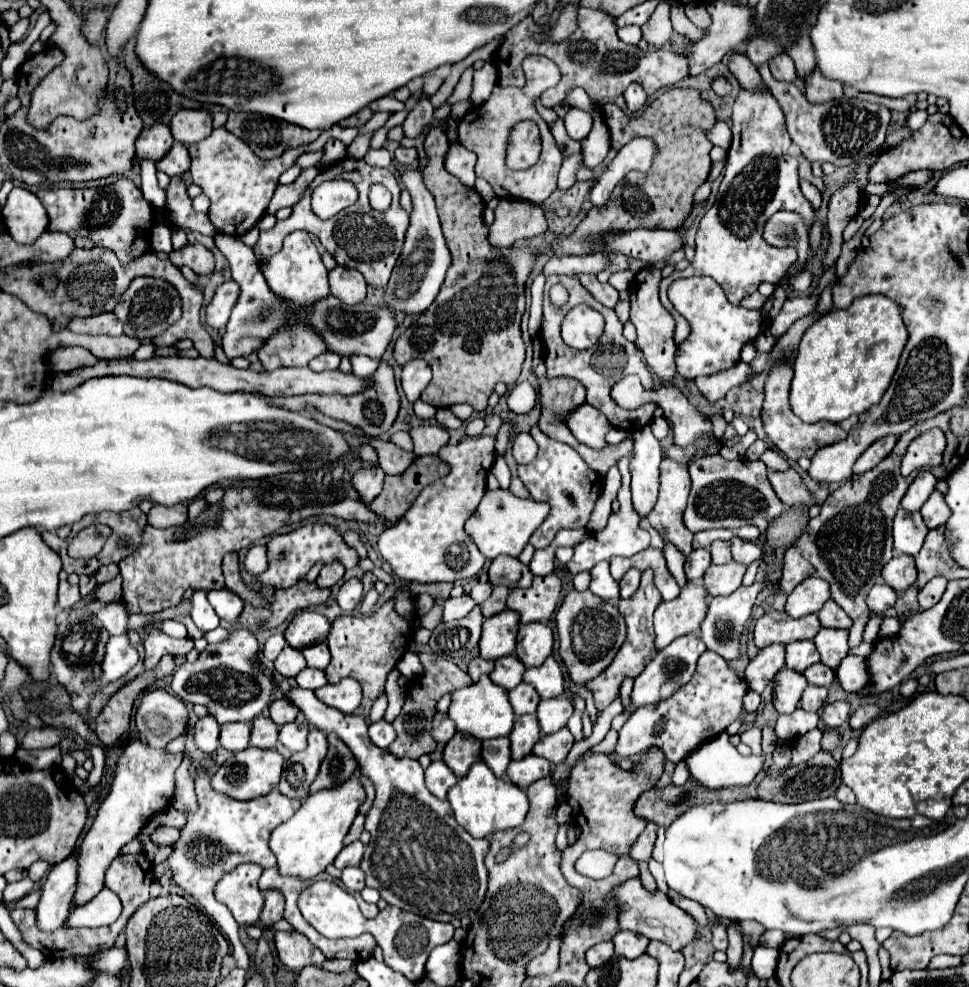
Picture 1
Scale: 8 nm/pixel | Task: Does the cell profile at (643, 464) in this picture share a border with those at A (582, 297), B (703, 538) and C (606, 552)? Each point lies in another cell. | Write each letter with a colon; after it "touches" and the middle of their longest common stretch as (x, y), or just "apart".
A: touches (640, 429)
B: apart
C: touches (630, 488)

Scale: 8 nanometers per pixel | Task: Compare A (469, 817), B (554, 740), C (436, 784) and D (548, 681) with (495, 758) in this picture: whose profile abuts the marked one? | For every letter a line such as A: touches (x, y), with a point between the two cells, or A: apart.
A: touches (491, 770)
B: apart
C: apart
D: apart

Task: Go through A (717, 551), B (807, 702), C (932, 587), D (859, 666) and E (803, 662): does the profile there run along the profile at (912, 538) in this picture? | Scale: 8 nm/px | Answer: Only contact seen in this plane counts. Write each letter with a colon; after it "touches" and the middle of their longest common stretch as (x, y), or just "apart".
A: apart
B: apart
C: apart
D: apart
E: apart

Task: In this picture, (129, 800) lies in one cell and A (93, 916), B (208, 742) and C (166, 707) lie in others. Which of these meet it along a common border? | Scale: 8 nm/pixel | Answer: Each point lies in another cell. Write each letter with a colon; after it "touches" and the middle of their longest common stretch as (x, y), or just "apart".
A: touches (88, 901)
B: apart
C: touches (149, 743)

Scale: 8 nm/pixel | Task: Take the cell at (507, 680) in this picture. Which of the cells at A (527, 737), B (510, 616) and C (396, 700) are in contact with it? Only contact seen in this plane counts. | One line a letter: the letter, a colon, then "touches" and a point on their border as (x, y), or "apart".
A: apart
B: touches (504, 655)
C: apart

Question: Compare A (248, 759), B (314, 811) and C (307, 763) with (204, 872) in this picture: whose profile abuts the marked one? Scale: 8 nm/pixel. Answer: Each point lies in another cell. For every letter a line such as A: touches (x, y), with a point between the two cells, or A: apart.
A: touches (233, 797)
B: touches (274, 829)
C: touches (287, 797)

